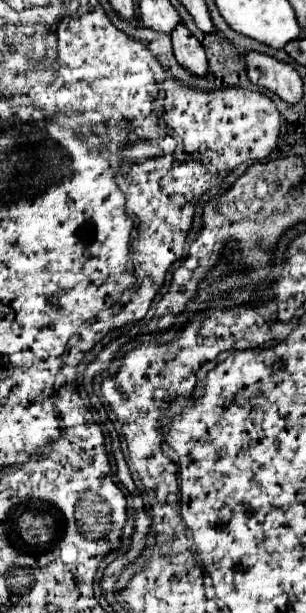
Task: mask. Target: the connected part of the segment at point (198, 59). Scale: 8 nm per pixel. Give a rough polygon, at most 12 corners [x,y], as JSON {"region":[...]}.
{"region":[[180,23],[172,31],[176,61],[196,77],[208,75],[198,39]]}

